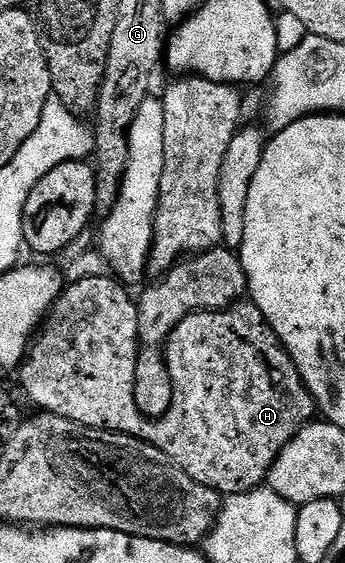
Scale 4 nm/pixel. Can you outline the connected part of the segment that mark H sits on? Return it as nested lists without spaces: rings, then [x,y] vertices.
[[[108,274],[78,279],[66,286],[61,296],[57,298],[57,302],[54,303],[53,310],[49,312],[39,334],[32,340],[27,358],[19,368],[26,397],[35,406],[41,407],[37,409],[50,415],[58,415],[84,427],[94,427],[100,431],[113,431],[116,435],[130,435],[145,443],[150,443],[155,449],[163,452],[180,471],[187,473],[187,477],[199,481],[199,485],[207,485],[211,489],[215,489],[222,497],[243,494],[260,488],[268,480],[269,470],[273,468],[273,462],[279,457],[279,453],[297,436],[298,431],[305,424],[314,422],[315,416],[318,414],[317,402],[313,400],[313,394],[306,389],[299,369],[294,365],[293,358],[289,355],[289,350],[281,344],[280,337],[274,333],[261,310],[252,301],[238,301],[232,307],[226,307],[225,310],[195,311],[169,334],[167,351],[170,356],[197,355],[197,367],[170,366],[169,379],[173,382],[173,403],[169,407],[167,415],[162,415],[160,419],[149,419],[143,413],[139,413],[139,405],[135,405],[135,365],[139,350],[137,304],[134,296],[131,297],[128,294],[132,295],[116,278],[110,277]]]

